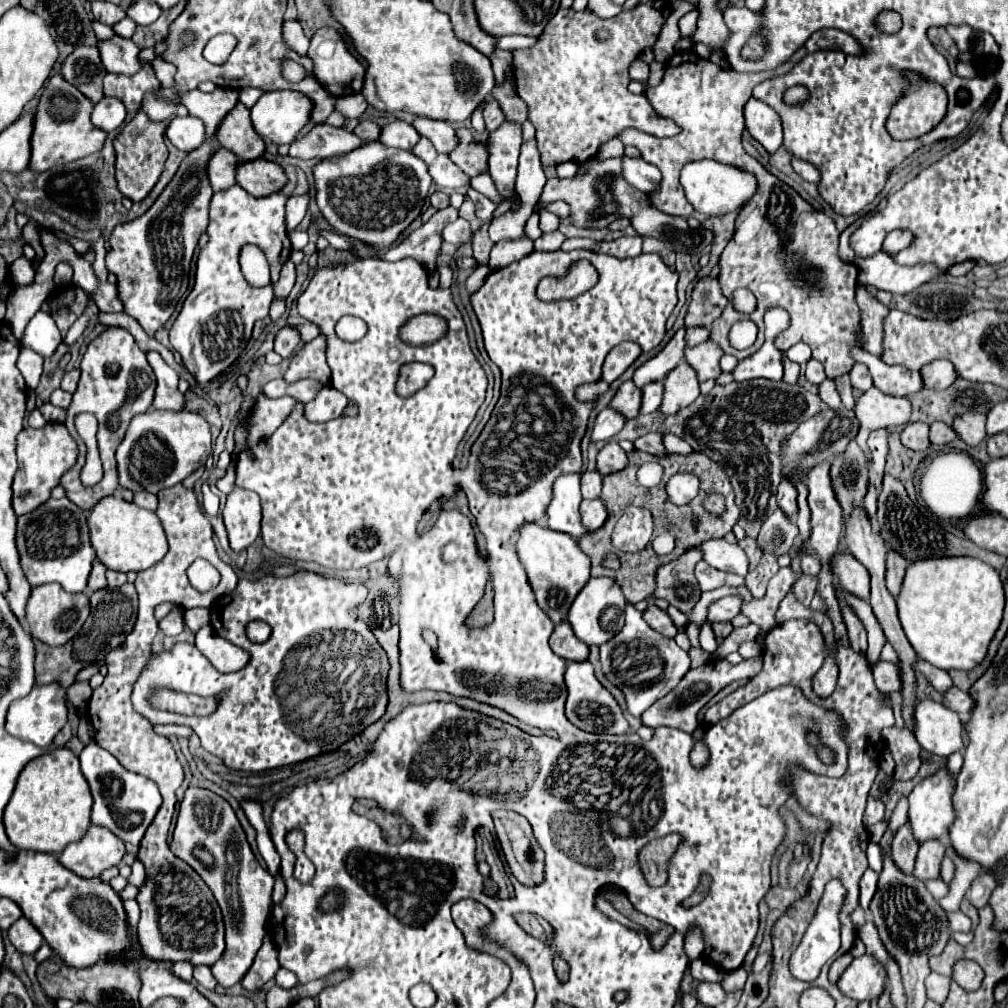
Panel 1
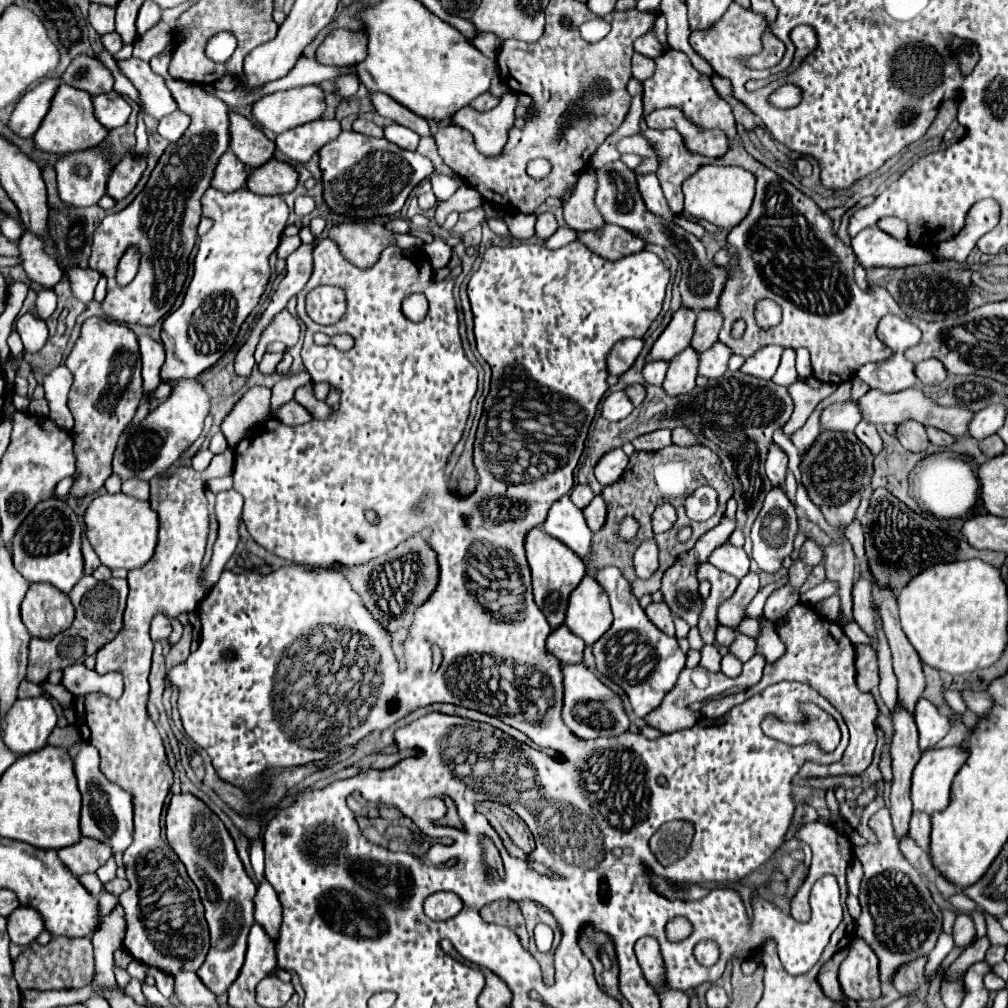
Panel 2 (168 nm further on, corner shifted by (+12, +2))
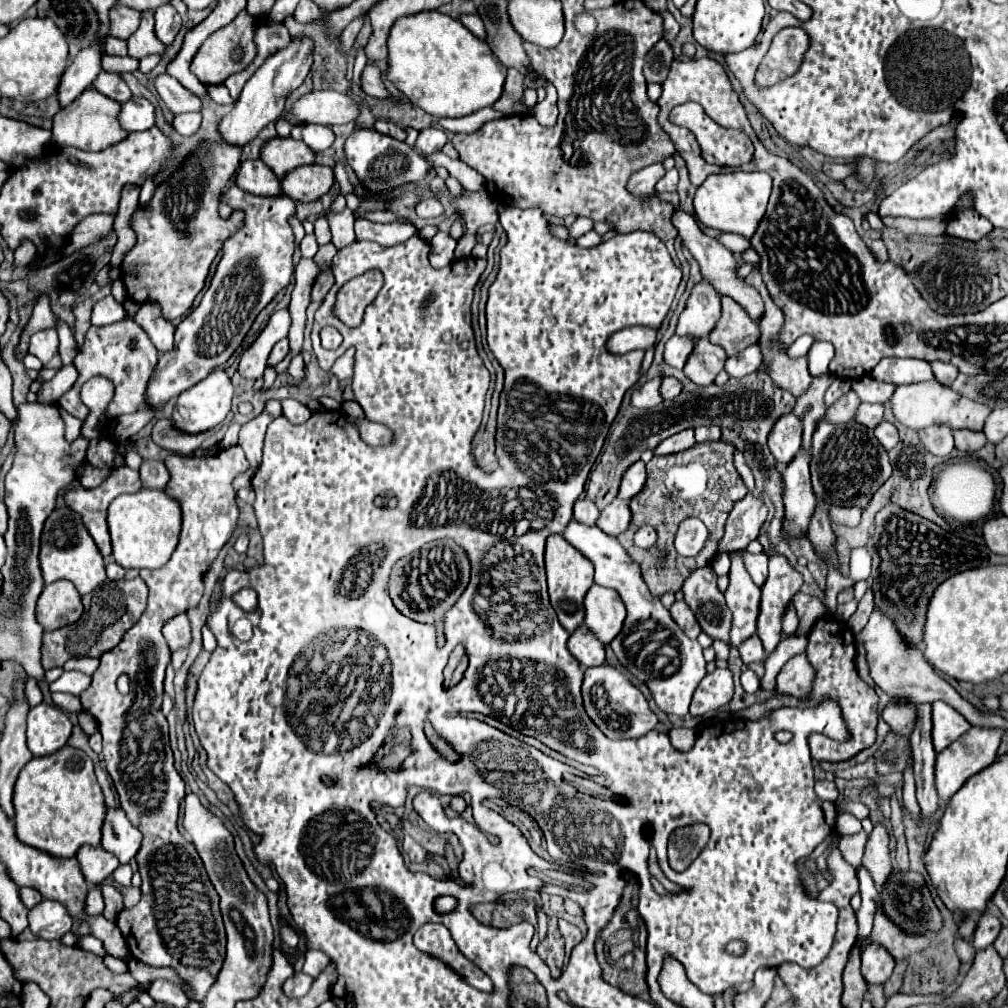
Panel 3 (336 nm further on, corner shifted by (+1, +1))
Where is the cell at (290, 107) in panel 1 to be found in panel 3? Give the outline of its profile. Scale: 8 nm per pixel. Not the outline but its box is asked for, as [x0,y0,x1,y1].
[289,91,357,125]

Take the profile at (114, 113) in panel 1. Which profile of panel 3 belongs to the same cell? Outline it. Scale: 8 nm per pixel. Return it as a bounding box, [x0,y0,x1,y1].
[117,97,155,131]

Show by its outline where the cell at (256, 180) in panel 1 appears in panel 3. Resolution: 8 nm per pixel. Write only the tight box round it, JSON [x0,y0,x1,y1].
[281,165,333,201]

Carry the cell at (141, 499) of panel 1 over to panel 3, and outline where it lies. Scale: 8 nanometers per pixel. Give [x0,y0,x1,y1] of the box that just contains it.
[141,459,169,491]

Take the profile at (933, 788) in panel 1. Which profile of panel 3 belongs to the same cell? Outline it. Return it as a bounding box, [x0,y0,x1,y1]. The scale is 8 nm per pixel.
[935,727,1003,801]

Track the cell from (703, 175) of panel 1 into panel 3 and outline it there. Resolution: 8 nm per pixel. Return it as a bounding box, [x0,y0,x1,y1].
[693,171,771,239]

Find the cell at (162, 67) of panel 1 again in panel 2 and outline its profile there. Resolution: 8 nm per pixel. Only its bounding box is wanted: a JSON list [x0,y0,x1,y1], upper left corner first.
[90,34,230,326]

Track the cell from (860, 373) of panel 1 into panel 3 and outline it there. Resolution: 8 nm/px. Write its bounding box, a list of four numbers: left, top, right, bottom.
[853,377,895,403]

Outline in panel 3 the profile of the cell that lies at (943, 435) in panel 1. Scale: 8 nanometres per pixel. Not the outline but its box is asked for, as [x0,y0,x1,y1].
[953,429,987,453]

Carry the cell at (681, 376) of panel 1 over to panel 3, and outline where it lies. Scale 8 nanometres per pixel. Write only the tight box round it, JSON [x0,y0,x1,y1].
[685,339,727,385]

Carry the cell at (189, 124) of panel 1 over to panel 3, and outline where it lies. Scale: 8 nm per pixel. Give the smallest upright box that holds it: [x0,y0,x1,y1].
[173,113,201,135]

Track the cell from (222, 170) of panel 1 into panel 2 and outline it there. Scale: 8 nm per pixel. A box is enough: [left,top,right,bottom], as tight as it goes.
[212,150,248,192]

